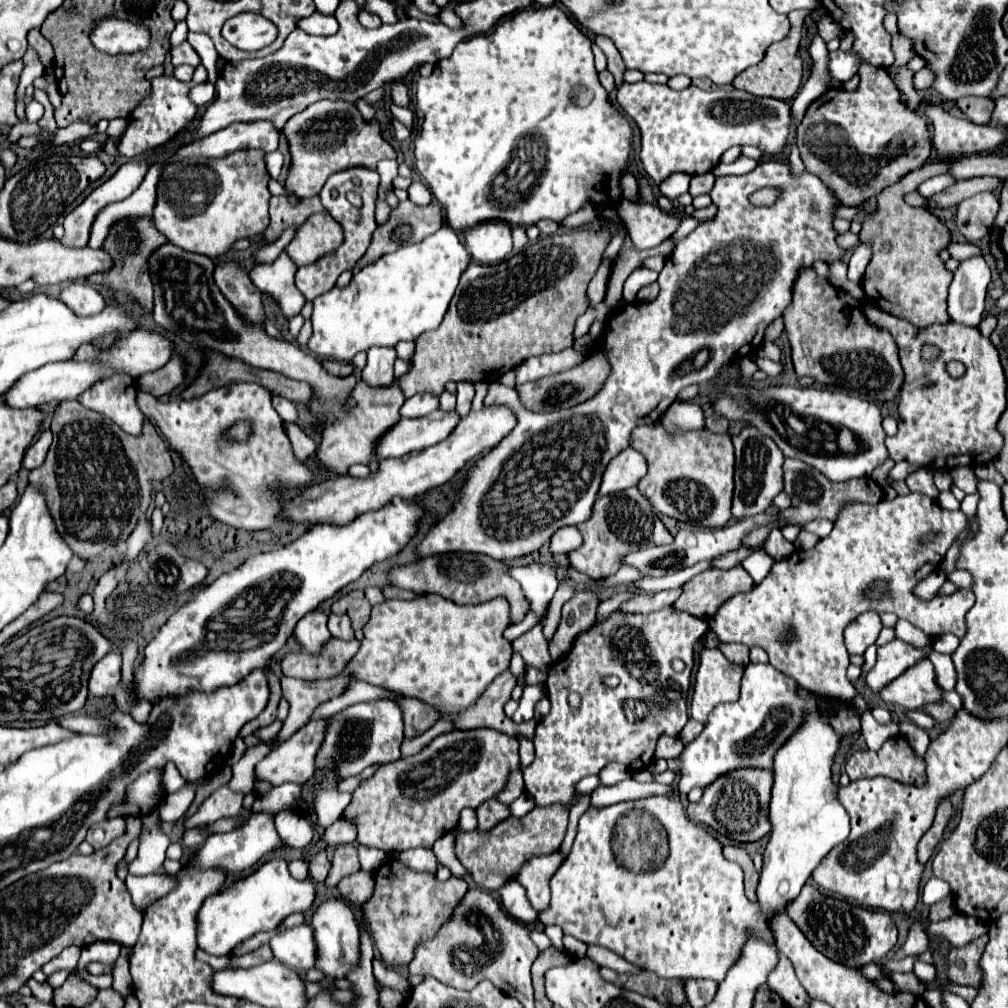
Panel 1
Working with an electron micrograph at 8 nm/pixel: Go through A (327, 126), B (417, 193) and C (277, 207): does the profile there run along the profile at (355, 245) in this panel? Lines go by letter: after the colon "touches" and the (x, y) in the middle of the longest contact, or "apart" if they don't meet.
A: touches (344, 171)
B: apart
C: touches (321, 203)

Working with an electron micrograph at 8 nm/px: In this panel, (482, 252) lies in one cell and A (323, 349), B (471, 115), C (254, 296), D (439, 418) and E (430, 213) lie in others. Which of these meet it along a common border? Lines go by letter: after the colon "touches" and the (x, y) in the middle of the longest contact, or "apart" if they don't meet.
A: touches (467, 249)
B: touches (485, 222)
C: apart
D: apart
E: apart

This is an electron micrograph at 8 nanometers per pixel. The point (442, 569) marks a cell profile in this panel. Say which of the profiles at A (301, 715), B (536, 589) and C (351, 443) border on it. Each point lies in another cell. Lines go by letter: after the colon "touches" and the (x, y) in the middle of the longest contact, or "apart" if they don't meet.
A: touches (471, 604)
B: touches (520, 587)
C: apart

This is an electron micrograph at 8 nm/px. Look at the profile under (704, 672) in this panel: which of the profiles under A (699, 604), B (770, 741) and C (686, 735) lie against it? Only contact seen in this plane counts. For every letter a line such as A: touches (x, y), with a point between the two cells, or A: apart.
A: apart
B: touches (728, 702)
C: touches (696, 719)

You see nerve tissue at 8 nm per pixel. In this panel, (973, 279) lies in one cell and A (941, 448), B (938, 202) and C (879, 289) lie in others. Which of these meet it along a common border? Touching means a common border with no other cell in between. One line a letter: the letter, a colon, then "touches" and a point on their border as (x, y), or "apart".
A: touches (963, 324)
B: apart
C: touches (947, 297)

